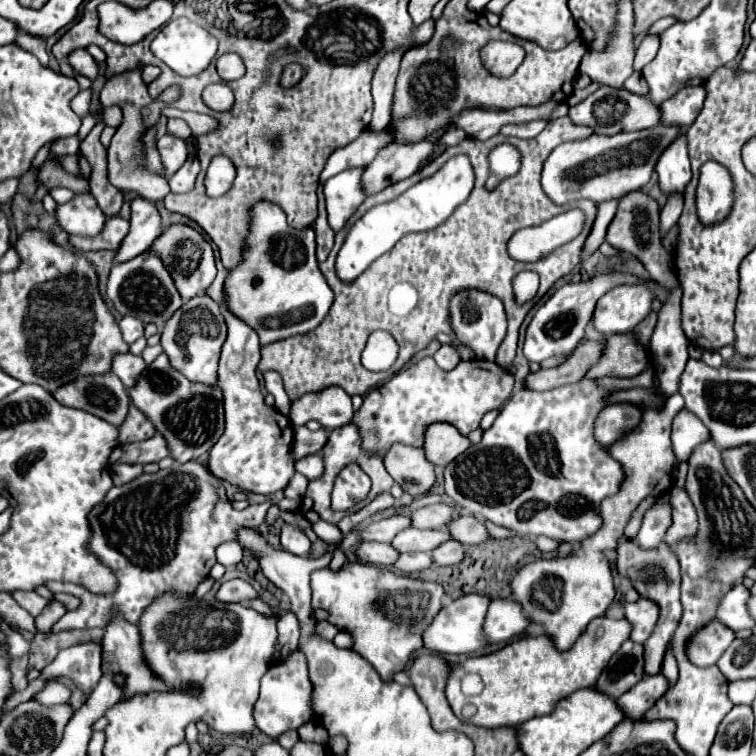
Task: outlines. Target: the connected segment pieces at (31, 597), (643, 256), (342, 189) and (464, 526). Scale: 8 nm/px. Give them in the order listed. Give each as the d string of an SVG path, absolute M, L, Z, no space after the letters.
M15 591L15 593L11 593L11 597L15 597L15 601L17 601L23 609L27 609L33 617L37 617L37 613L41 613L43 607L47 605L47 599L39 597L39 595L33 593L33 591Z
M637 191L637 193L629 193L629 197L621 197L617 217L613 219L613 225L609 225L607 241L613 247L627 251L627 253L635 255L637 259L641 259L641 263L651 278L655 279L657 283L665 285L669 291L677 287L672 257L661 245L661 237L659 237L659 205L645 193Z
M351 167L331 177L325 183L325 201L329 225L339 231L347 219L357 211L357 207L369 197L363 187L365 167Z
M473 515L457 517L457 521L449 523L449 529L451 529L451 537L461 541L467 547L491 539L485 523L481 519L477 519L477 517L473 517Z

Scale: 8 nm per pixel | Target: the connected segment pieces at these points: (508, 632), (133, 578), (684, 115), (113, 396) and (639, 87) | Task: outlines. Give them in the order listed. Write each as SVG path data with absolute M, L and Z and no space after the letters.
M493 599L485 617L485 633L491 643L507 643L525 633L531 619L513 599Z
M175 463L171 469L159 473L143 473L127 485L113 487L105 499L89 513L89 551L101 565L109 567L117 577L115 593L89 593L79 583L47 581L47 589L57 593L71 593L79 597L81 605L65 613L53 629L87 629L105 625L109 609L121 609L131 623L139 621L143 609L157 593L177 589L181 595L193 595L197 585L209 575L215 561L217 545L235 539L239 527L259 527L270 503L257 504L251 509L235 511L225 497L225 489L201 463Z
M693 85L693 87L685 87L679 93L675 93L669 101L663 101L661 111L661 123L669 123L669 125L691 125L697 117L697 113L701 113L701 105L707 97L707 91L703 85Z
M113 373L105 377L81 377L57 389L53 397L65 407L87 411L113 427L121 427L129 409L129 395Z
M637 71L625 81L623 87L627 87L629 91L637 91L641 95L647 95L647 85L645 85L645 81L641 81L641 73L637 73Z

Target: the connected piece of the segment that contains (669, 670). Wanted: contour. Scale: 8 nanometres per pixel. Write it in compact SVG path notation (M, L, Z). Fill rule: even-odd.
M671 643L667 645L667 653L665 653L665 659L663 659L663 667L661 667L661 671L667 673L669 681L677 681L677 661L675 661L673 645L671 645Z

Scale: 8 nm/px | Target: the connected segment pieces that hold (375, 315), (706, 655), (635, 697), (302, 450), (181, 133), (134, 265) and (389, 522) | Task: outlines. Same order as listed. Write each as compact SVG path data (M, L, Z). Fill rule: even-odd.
M559 117L559 119L549 121L547 127L543 129L543 133L539 133L533 139L522 142L521 139L512 138L511 143L515 147L519 148L520 144L520 147L524 148L523 152L520 152L522 167L516 176L504 179L495 191L485 189L485 181L489 177L488 154L503 141L503 135L497 134L483 142L467 137L460 144L447 148L442 155L425 167L425 177L433 175L446 163L447 159L456 154L465 154L469 157L471 165L475 169L475 177L477 177L477 185L475 185L469 201L465 201L465 205L457 207L457 211L453 213L453 217L457 217L457 225L440 225L431 231L421 232L421 235L401 237L401 241L397 241L397 245L391 251L387 251L377 261L373 261L367 267L367 271L351 285L345 285L337 277L335 270L336 256L348 233L348 228L344 227L336 233L333 249L327 259L319 264L321 272L334 293L333 307L331 307L329 315L317 329L313 329L305 335L289 337L285 341L277 341L277 343L261 347L259 371L267 371L267 369L279 371L291 401L309 391L321 391L329 385L343 387L350 396L364 396L369 389L381 385L383 381L389 381L391 375L395 375L415 353L425 349L435 339L437 333L453 335L453 331L449 327L449 317L447 317L447 301L453 293L457 293L463 287L483 289L491 295L497 295L503 301L507 319L509 319L509 331L496 353L495 362L499 363L501 367L513 363L513 357L517 351L519 327L521 327L525 315L529 313L529 309L551 289L551 285L557 279L565 277L581 263L583 245L591 233L597 205L593 201L581 199L579 205L575 205L575 207L585 211L589 231L583 229L581 237L565 243L563 247L551 251L547 257L543 257L539 261L523 263L523 261L513 259L507 251L507 243L513 237L513 233L517 233L519 229L541 225L543 221L569 209L567 205L563 205L563 207L555 205L543 192L540 183L543 164L557 145L561 145L565 141L583 139L589 135L593 135L593 127L573 125L569 117ZM531 145L536 145L536 152L531 152ZM521 271L537 271L541 277L541 287L539 287L537 295L527 303L519 303L513 293L513 279ZM401 281L407 281L417 289L419 303L409 315L395 317L387 311L387 293L389 293L389 287L393 287L395 283L401 283ZM377 329L389 331L399 345L399 357L387 373L373 373L361 365L361 353L365 349L367 337Z
M713 621L713 623L705 625L705 629L701 629L701 633L697 637L693 637L687 653L695 665L709 667L709 665L717 663L717 659L725 653L725 649L733 641L735 641L735 631L719 621Z
M657 673L643 677L635 687L631 687L619 699L623 701L625 709L629 709L629 719L635 719L641 717L641 713L645 713L647 709L651 709L653 703L667 691L669 691L667 677L663 673Z
M305 425L295 429L295 445L293 445L293 457L295 461L307 457L307 455L315 455L321 453L321 449L325 449L329 441L329 431L327 429L319 429L319 431L309 431Z
M169 119L167 133L173 135L173 137L177 137L177 139L183 139L183 141L187 141L189 137L193 137L189 125L185 121L181 121L181 119Z
M151 251L141 253L133 261L113 265L107 279L107 297L121 315L135 315L135 299L137 299L137 319L155 325L163 325L183 305L173 285L173 279L169 277L169 273L165 273L157 253Z
M395 515L381 521L373 521L367 525L367 529L361 533L361 541L381 541L391 543L393 537L401 531L411 527L411 515Z

